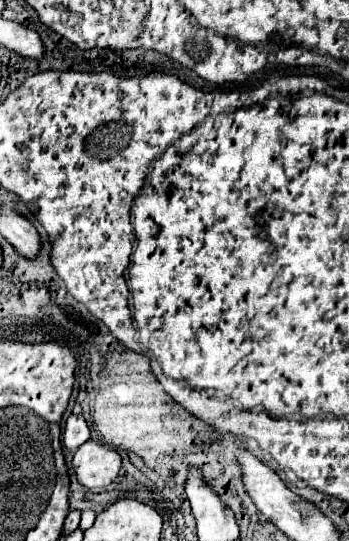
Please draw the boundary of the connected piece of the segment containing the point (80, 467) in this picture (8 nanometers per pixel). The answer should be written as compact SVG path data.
M87 440L73 454L73 470L87 490L99 490L111 484L121 468L121 456L93 440Z

